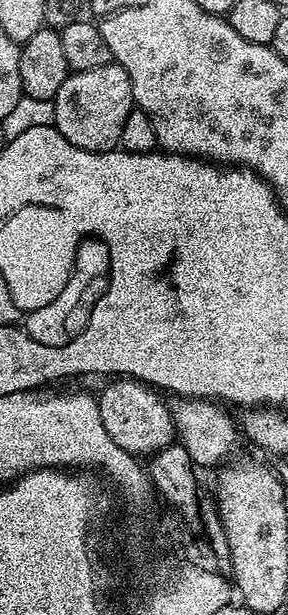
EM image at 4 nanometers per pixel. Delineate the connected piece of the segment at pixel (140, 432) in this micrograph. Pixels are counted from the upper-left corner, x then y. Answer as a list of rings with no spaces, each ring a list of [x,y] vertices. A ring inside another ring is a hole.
[[[116,377],[109,383],[112,384],[104,392],[99,392],[98,398],[102,425],[106,425],[106,433],[110,433],[115,443],[137,457],[151,457],[155,451],[161,451],[173,442],[174,432],[168,403],[160,400],[161,396],[153,388],[127,377]]]

